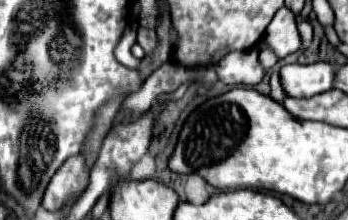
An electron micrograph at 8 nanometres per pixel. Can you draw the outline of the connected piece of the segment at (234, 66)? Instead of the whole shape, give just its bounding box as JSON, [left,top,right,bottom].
[216,50,266,86]

